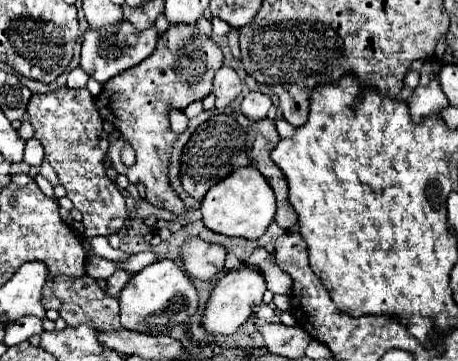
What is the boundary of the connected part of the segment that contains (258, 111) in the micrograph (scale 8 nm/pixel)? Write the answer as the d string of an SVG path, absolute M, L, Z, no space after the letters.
M250 92L250 94L242 100L242 114L244 114L248 120L262 120L262 118L266 118L270 106L272 106L270 96L266 96L266 94L262 94L262 92Z

